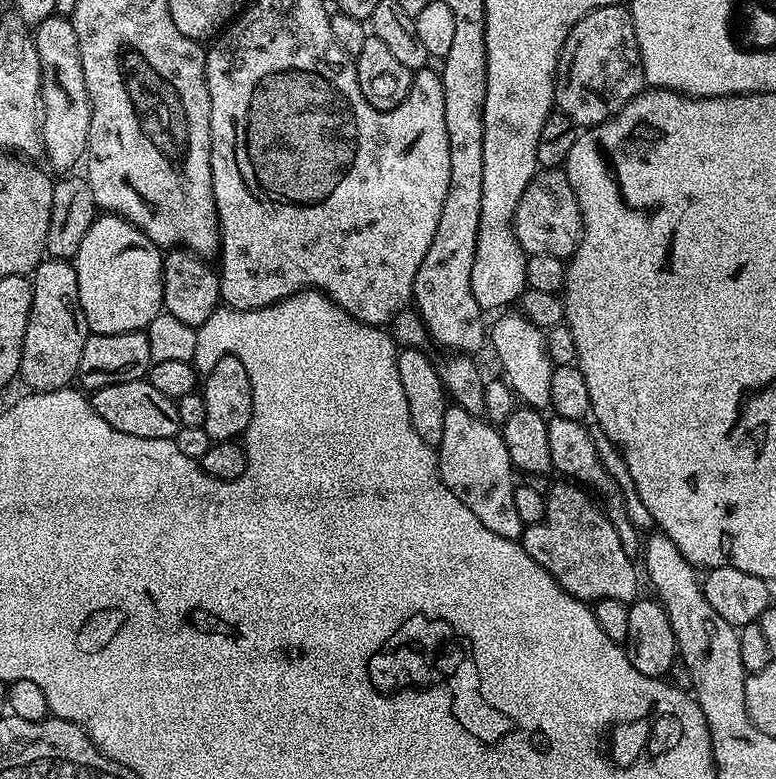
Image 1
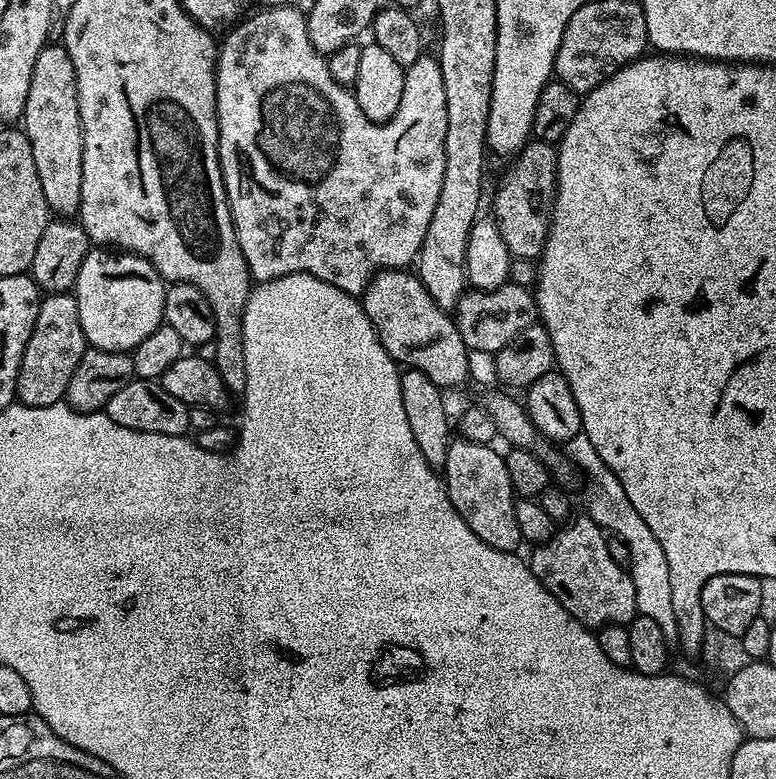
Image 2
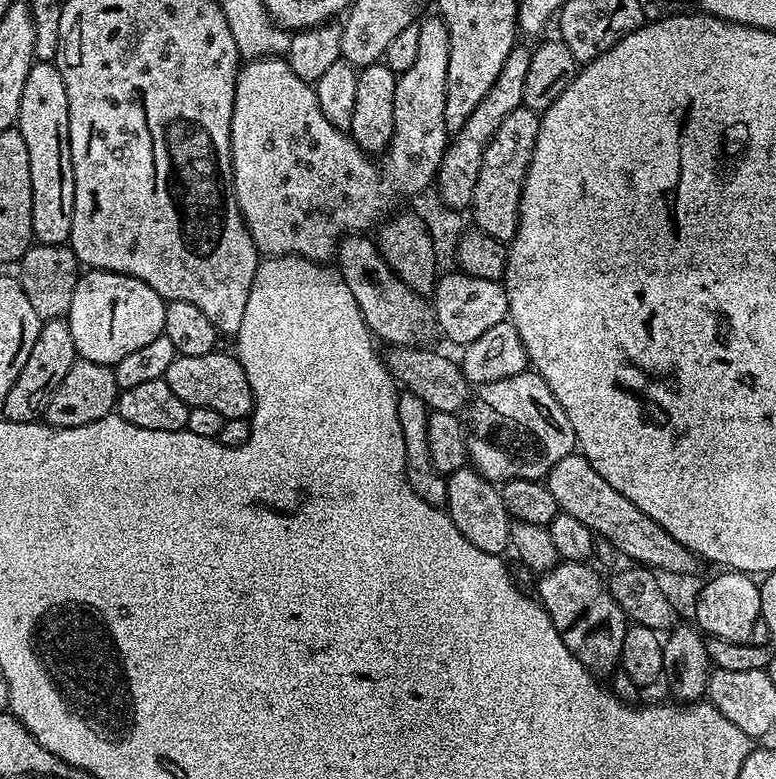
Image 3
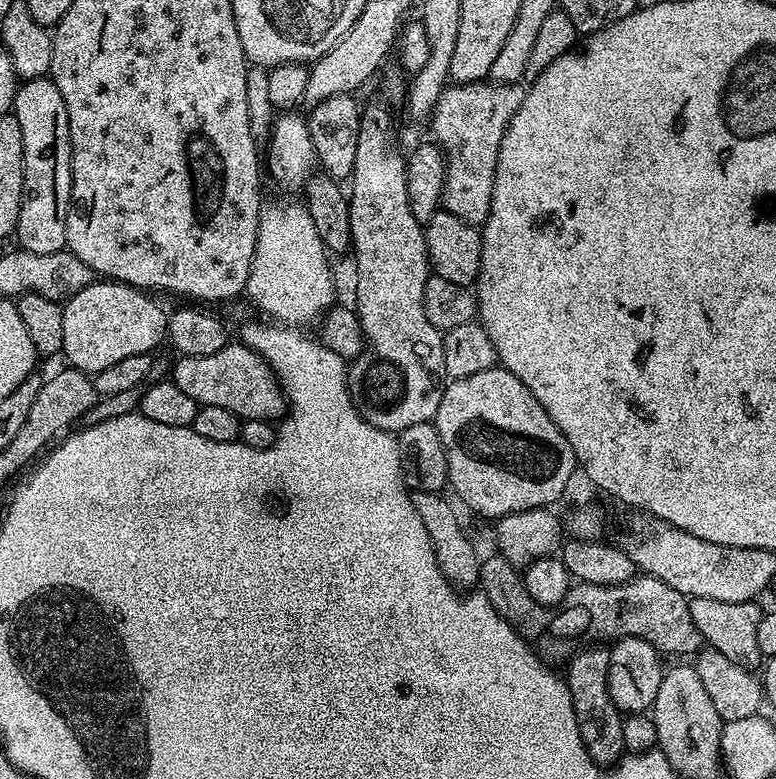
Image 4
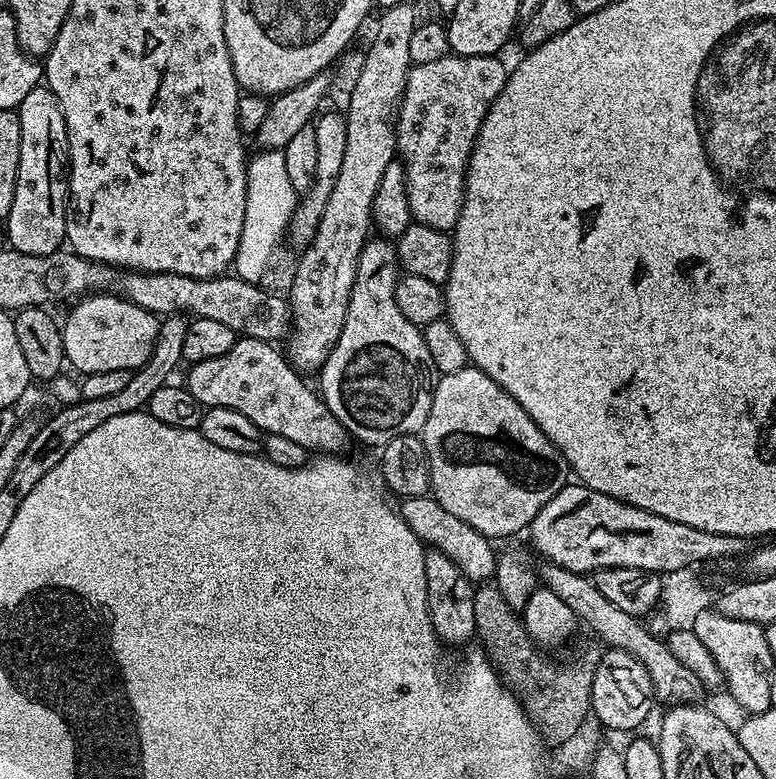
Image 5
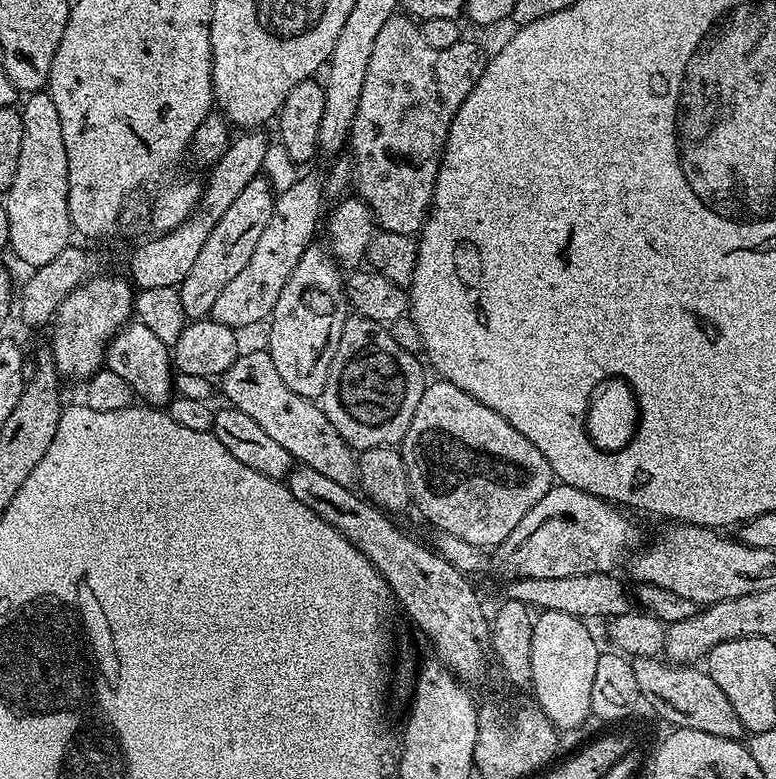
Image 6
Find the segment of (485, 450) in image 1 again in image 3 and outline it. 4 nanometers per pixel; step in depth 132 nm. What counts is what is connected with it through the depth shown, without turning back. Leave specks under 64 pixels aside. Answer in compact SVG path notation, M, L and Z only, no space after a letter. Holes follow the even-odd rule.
M471 466L459 468L447 477L448 502L446 511L448 517L462 530L462 536L467 538L478 550L486 550L486 554L499 556L509 551L512 543L513 517L508 514L504 504L501 489L491 480L476 471Z

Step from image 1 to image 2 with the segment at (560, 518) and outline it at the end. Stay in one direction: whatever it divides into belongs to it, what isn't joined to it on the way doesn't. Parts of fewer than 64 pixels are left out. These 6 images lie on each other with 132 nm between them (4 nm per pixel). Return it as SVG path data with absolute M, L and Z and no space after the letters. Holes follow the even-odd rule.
M587 514L576 518L569 519L559 530L553 531L547 542L531 549L532 573L550 594L554 594L554 598L558 598L558 602L562 602L577 624L593 630L606 624L627 626L638 615L631 571L612 557L608 540L604 537L607 536L605 529L598 527Z

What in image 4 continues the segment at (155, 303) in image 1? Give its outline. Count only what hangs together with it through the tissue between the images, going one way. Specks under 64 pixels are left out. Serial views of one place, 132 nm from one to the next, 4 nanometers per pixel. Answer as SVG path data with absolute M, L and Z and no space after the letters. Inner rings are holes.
M107 278L78 290L63 305L63 359L80 372L95 374L122 358L130 358L130 354L155 353L155 348L165 343L168 316L148 296L147 291Z

